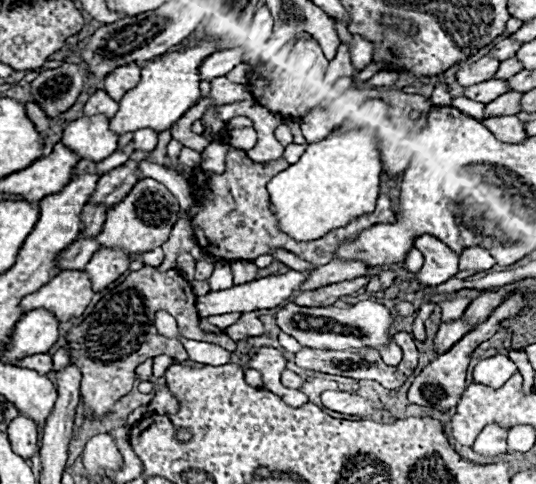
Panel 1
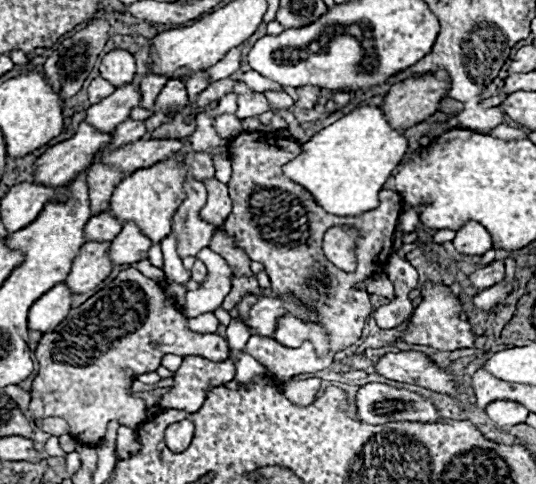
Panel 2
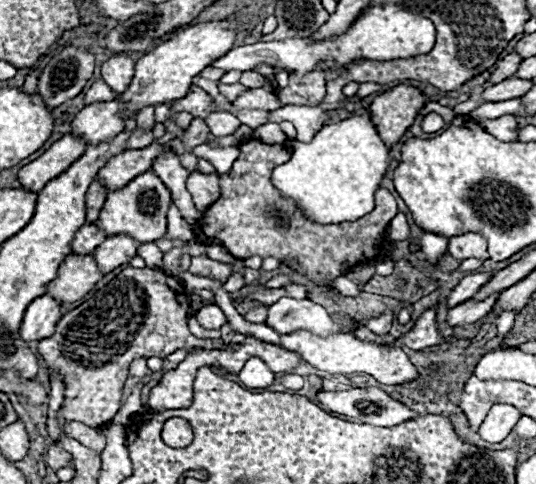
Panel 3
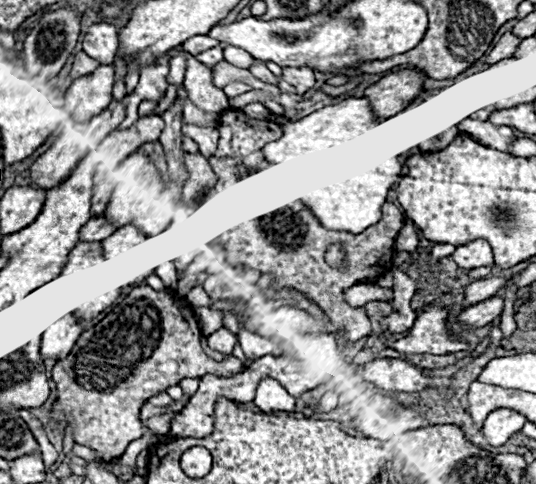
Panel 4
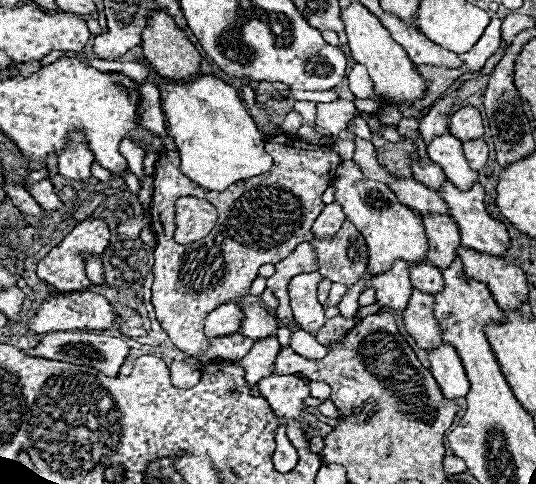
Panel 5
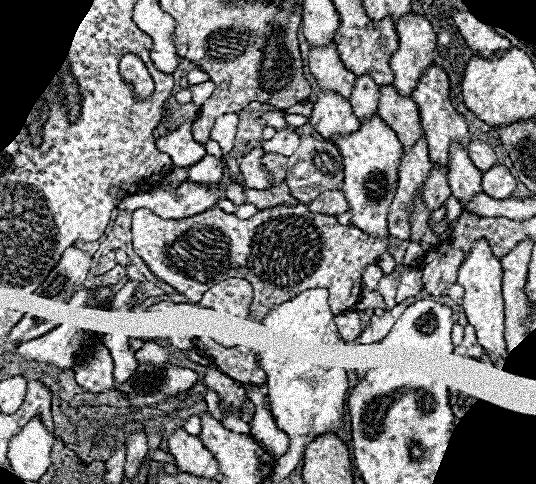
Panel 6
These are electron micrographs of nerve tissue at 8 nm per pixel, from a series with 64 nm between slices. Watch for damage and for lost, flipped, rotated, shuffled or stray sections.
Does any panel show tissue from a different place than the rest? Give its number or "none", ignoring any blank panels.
none

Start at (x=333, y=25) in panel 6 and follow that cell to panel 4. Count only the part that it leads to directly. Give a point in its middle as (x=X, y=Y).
(x=57, y=343)

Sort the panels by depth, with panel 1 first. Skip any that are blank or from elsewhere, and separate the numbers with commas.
1, 3, 4, 2, 5, 6

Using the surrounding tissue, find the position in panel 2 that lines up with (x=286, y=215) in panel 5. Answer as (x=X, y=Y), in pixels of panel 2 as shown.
(x=259, y=210)

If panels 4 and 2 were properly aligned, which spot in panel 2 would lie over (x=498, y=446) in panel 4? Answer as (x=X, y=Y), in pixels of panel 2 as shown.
(x=498, y=440)

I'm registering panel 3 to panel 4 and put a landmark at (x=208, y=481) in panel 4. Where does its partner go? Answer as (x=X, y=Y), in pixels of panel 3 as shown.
(x=191, y=453)

